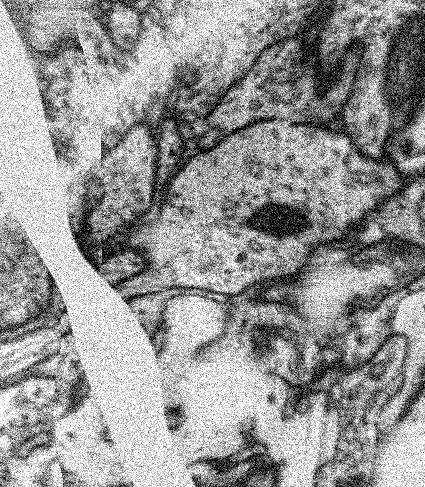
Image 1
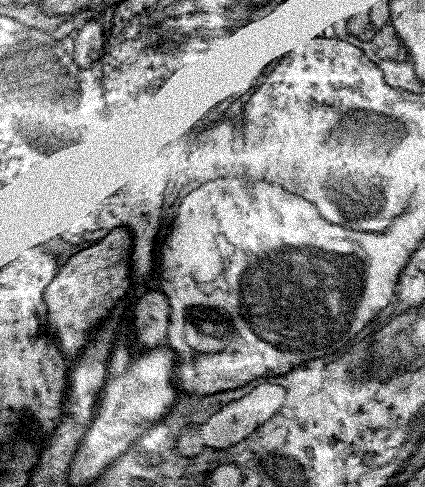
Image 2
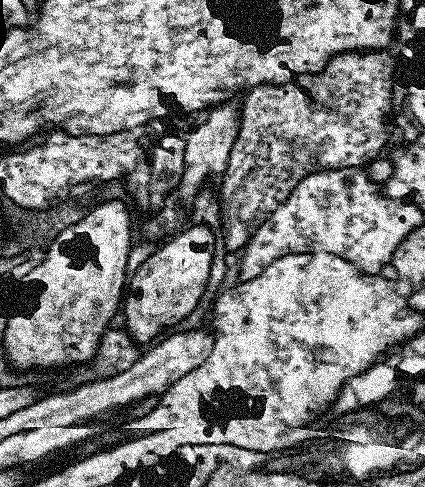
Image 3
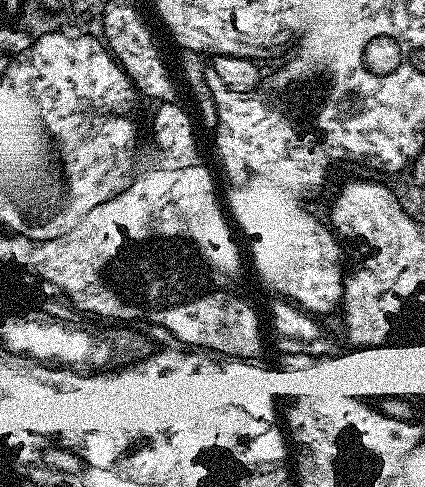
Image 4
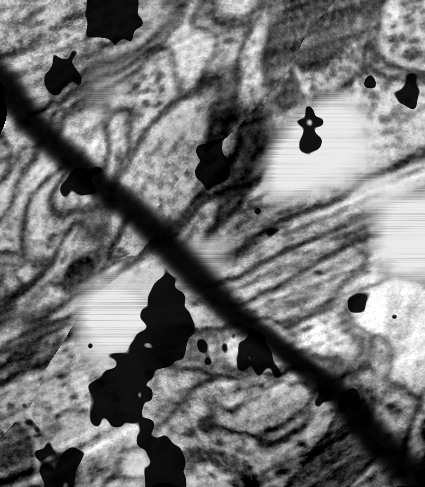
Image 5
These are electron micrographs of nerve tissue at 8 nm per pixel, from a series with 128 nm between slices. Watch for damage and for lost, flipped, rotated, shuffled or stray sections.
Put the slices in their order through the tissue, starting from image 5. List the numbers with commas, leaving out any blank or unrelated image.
5, 3, 1, 4, 2

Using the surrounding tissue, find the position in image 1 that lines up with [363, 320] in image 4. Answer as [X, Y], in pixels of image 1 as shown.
[40, 318]

